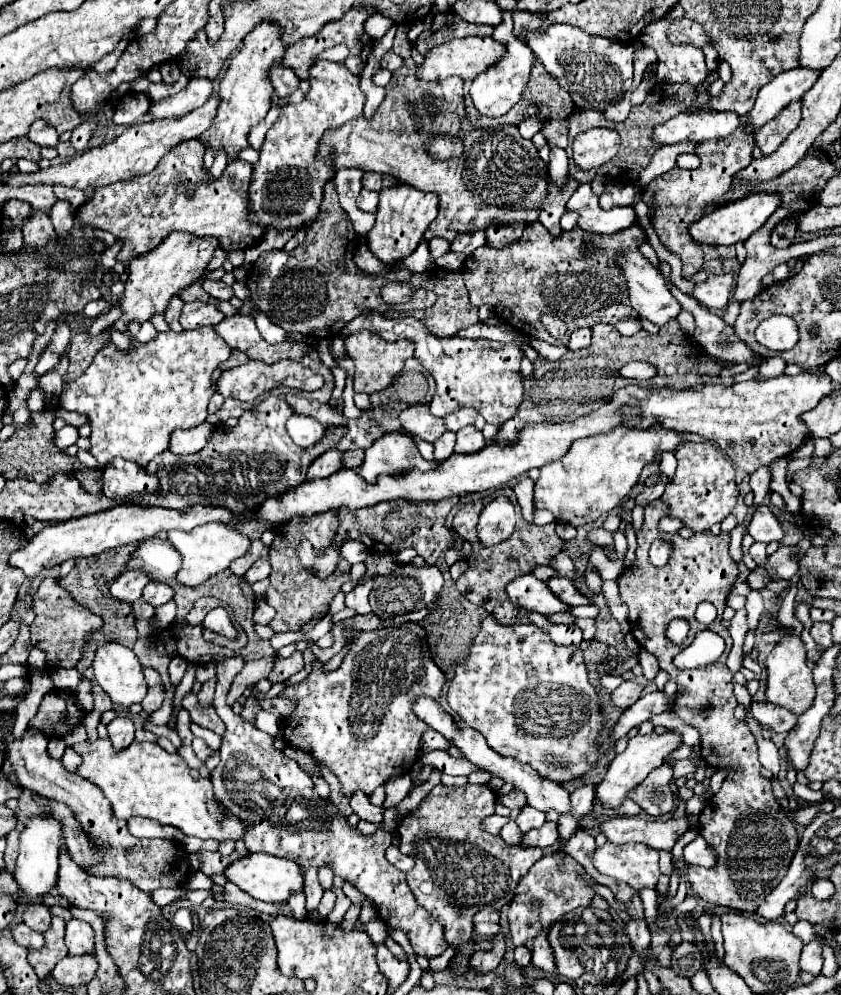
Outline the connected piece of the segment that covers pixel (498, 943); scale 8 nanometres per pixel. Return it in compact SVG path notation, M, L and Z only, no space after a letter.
M500 933L498 937L490 939L490 941L492 941L492 945L494 945L492 951L488 951L488 953L478 951L478 953L474 953L474 955L470 957L470 967L472 967L476 973L482 973L482 975L484 975L484 973L494 971L494 969L500 965L504 953L506 953L506 945L504 945L504 935L502 935L502 933Z

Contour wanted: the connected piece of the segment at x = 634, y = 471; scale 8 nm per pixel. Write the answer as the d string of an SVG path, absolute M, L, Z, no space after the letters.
M618 425L606 435L578 439L562 459L540 469L534 505L538 509L552 511L558 521L574 527L592 523L622 503L622 499L638 483L644 465L652 463L654 457L664 451L676 451L678 443L682 443L682 433L666 431L658 425L644 431Z

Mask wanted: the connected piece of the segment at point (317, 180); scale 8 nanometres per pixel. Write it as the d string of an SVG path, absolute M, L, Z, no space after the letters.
M320 61L314 67L310 67L308 81L310 81L310 91L304 95L302 103L284 105L278 121L266 133L264 145L260 149L260 159L252 171L252 183L250 183L250 191L248 191L248 195L250 195L250 203L248 203L250 223L258 223L262 227L274 227L278 231L302 229L308 223L312 223L320 213L324 185L326 185L326 181L334 179L334 173L336 173L330 157L318 157L322 133L324 133L324 129L338 129L344 123L348 123L350 119L356 119L362 115L366 95L360 91L360 77L352 75L344 65Z

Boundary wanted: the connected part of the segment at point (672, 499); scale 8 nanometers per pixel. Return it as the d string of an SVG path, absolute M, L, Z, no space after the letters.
M682 443L676 451L678 469L666 491L662 501L668 503L670 515L684 521L684 527L690 527L694 533L710 529L714 523L726 519L726 515L734 509L738 487L734 481L734 467L716 447L702 447L698 443Z

